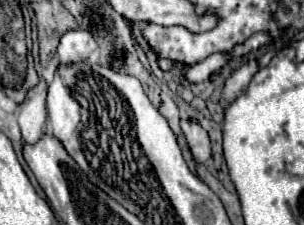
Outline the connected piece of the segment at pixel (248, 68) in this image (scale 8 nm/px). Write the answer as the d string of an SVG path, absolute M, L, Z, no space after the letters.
M251 57L249 61L245 61L239 69L235 69L231 73L231 77L225 81L225 87L223 87L223 97L227 103L231 103L235 97L239 97L247 89L249 81L257 73L257 69L259 69L259 61L255 57Z

